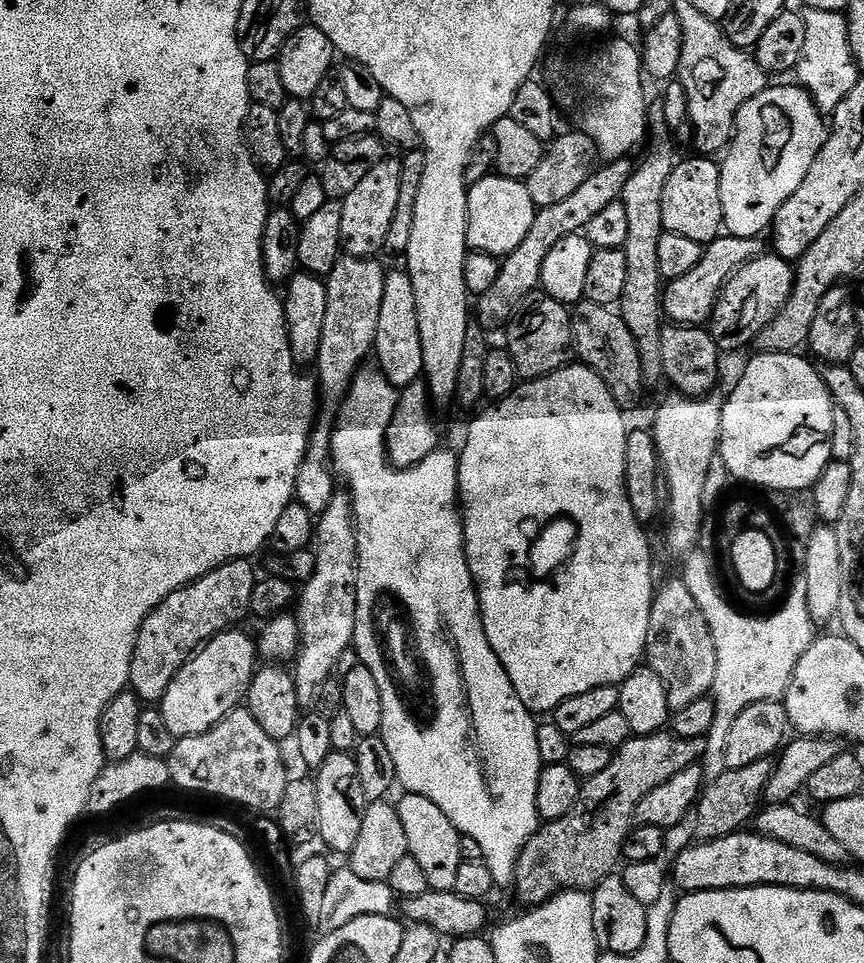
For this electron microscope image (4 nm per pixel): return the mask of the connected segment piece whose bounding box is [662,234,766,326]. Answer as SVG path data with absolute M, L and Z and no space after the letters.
M721 234L717 240L712 241L704 250L702 262L690 270L690 274L683 278L671 281L662 292L662 312L671 323L674 324L694 324L704 326L711 321L712 311L716 305L716 300L720 296L720 291L724 289L726 283L733 274L741 268L746 261L752 260L756 256L765 255L763 239L738 238Z

